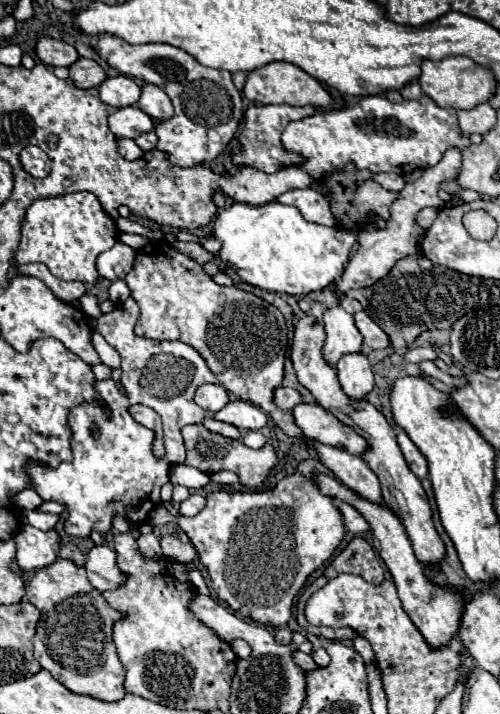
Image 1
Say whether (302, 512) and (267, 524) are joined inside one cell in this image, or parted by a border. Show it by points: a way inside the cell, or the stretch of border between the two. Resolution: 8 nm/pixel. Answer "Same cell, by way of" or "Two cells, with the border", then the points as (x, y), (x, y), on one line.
Same cell, by way of (285, 523)

